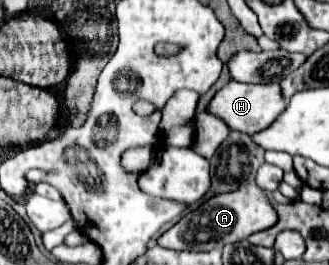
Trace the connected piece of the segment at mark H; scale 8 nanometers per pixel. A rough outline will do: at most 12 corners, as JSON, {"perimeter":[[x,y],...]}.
{"perimeter":[[225,84],[207,106],[233,130],[269,128],[287,102],[279,84]]}

